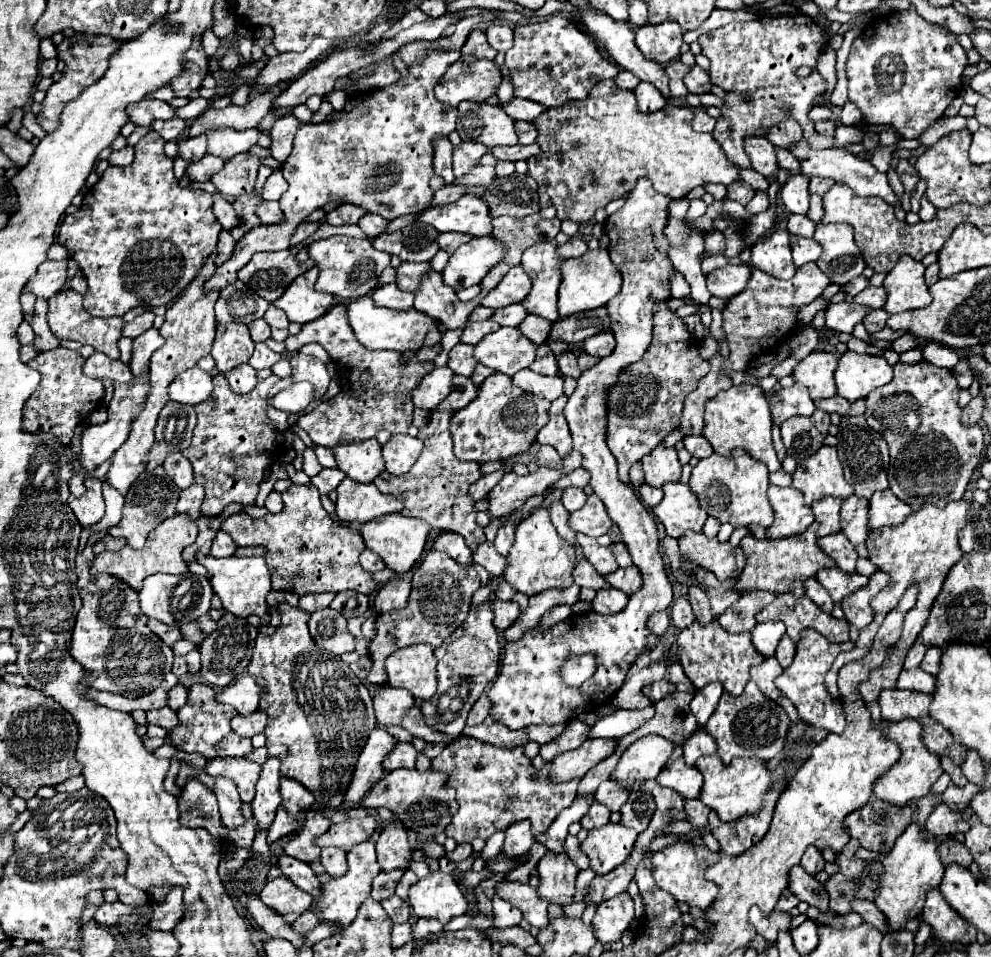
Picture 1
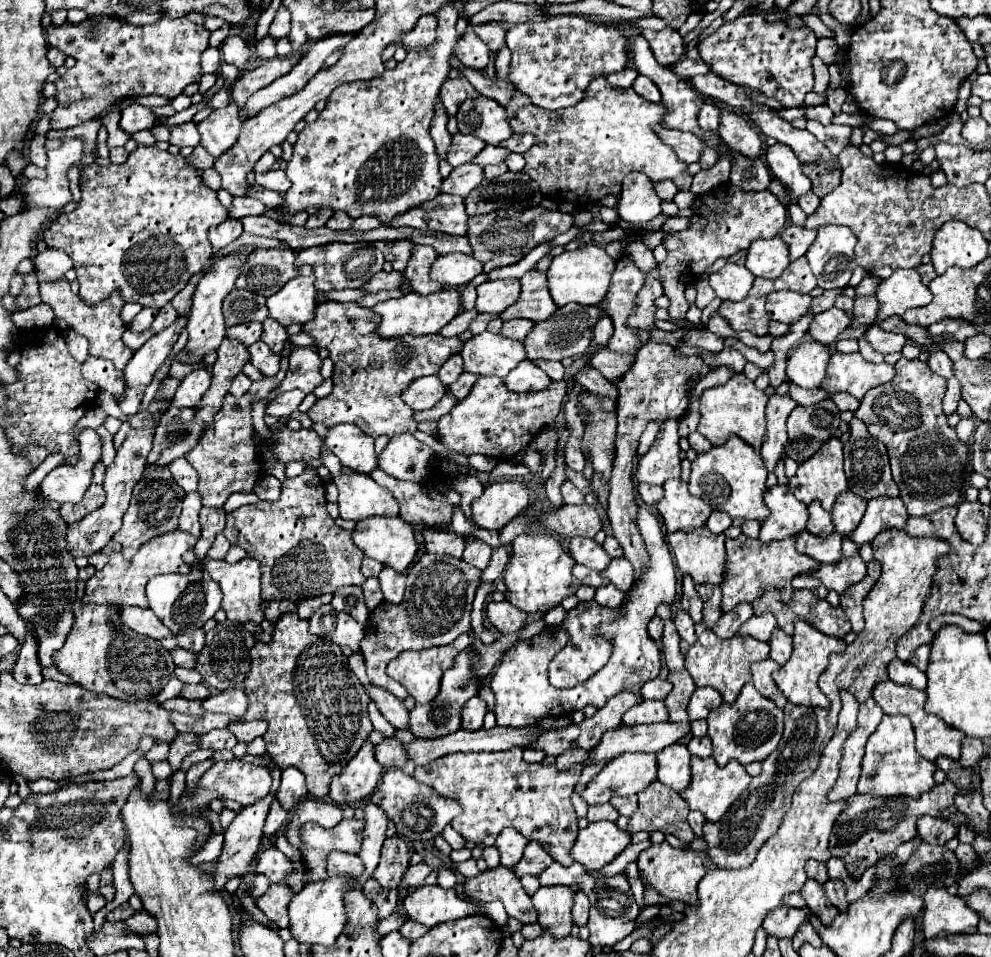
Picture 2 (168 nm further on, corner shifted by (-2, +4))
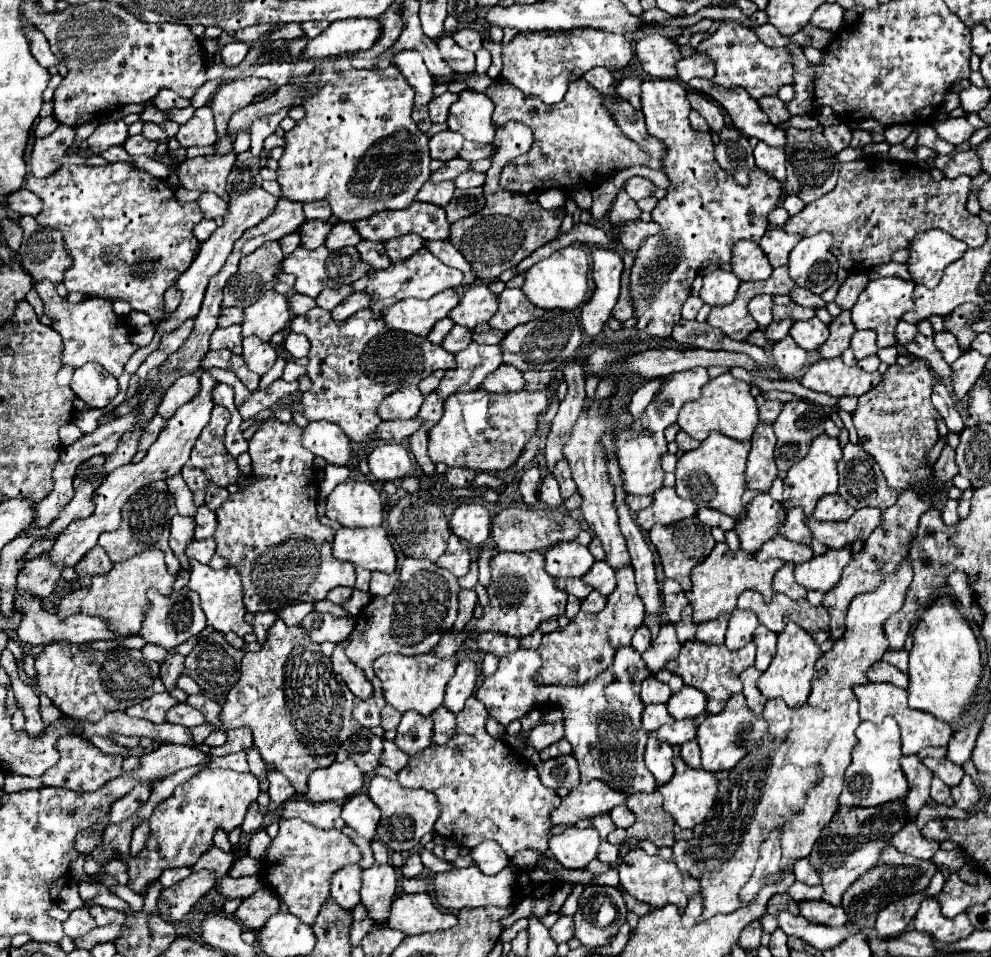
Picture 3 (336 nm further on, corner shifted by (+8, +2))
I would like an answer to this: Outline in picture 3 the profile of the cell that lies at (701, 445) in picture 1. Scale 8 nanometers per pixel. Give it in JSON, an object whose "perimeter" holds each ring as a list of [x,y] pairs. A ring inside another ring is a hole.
{"perimeter":[[[678,432],[678,436],[676,436],[676,444],[678,444],[678,448],[680,450],[684,450],[684,452],[688,452],[688,450],[694,450],[694,448],[698,448],[700,446],[700,442],[698,440],[694,440],[694,438],[690,438],[686,432]]]}

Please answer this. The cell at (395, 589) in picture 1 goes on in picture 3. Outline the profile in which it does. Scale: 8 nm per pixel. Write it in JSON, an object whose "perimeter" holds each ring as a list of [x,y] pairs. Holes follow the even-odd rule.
{"perimeter":[[[372,572],[370,580],[370,594],[372,596],[388,596],[394,590],[396,584],[396,574],[384,574],[384,572]]]}

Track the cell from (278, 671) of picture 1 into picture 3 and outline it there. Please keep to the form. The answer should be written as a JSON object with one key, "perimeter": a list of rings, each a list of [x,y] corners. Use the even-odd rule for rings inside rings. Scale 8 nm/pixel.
{"perimeter":[[[280,618],[268,630],[268,640],[264,642],[262,650],[246,652],[240,670],[242,670],[242,676],[236,682],[236,686],[228,692],[226,704],[222,706],[222,712],[220,712],[222,725],[212,726],[212,728],[226,732],[240,726],[252,728],[254,744],[258,746],[262,760],[268,766],[274,766],[276,770],[284,772],[284,776],[292,782],[298,794],[306,794],[310,772],[336,762],[336,750],[340,748],[340,740],[348,740],[352,732],[358,732],[362,728],[352,716],[356,698],[352,696],[344,680],[334,672],[330,658],[324,656],[320,646],[308,638],[308,632],[304,632],[302,626],[290,628]]]}

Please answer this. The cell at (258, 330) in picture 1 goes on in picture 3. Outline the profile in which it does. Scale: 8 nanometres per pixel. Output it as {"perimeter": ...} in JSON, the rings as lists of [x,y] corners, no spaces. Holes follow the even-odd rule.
{"perimeter":[[[238,324],[214,330],[214,334],[210,338],[210,350],[220,350],[220,348],[232,350],[232,354],[242,352],[242,332],[240,332]]]}

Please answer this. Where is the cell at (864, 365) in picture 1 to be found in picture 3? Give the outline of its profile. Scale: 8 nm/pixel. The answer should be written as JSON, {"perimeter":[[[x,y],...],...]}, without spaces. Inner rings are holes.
{"perimeter":[[[832,358],[814,362],[800,378],[800,384],[814,392],[824,392],[834,398],[840,398],[862,396],[870,388],[880,384],[880,380],[880,372],[864,372],[854,366],[846,366],[842,358]]]}

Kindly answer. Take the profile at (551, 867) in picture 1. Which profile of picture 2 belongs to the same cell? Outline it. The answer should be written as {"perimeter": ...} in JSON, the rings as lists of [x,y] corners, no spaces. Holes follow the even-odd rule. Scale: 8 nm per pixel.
{"perimeter":[[[540,886],[532,896],[532,902],[538,912],[538,924],[542,930],[550,932],[556,940],[570,934],[574,894],[568,886]]]}

